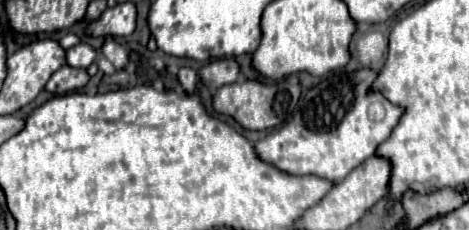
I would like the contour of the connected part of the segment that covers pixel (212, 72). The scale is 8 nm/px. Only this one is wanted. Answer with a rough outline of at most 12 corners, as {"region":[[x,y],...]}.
{"region":[[218,59],[200,71],[210,89],[236,83],[236,59]]}

